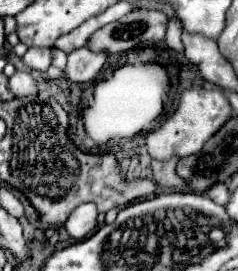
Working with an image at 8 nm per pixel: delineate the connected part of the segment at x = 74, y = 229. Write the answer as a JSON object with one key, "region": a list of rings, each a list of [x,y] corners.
{"region":[[[80,204],[66,220],[64,228],[66,232],[76,238],[76,240],[84,240],[88,238],[94,230],[96,230],[96,218],[98,218],[98,208],[96,204]]]}

